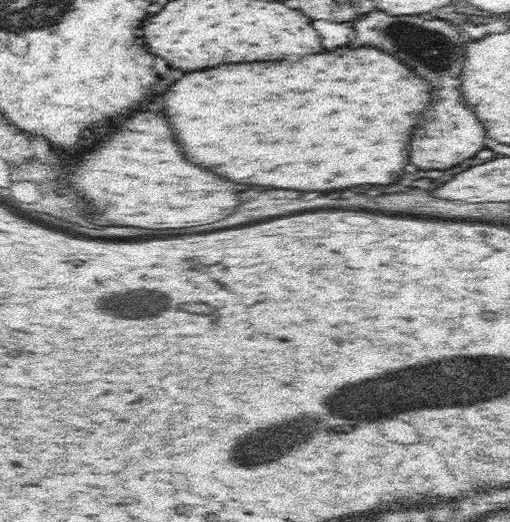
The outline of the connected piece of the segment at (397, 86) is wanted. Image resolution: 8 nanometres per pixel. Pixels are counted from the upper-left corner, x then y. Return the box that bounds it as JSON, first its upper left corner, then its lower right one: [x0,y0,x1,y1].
[166,48,432,190]

